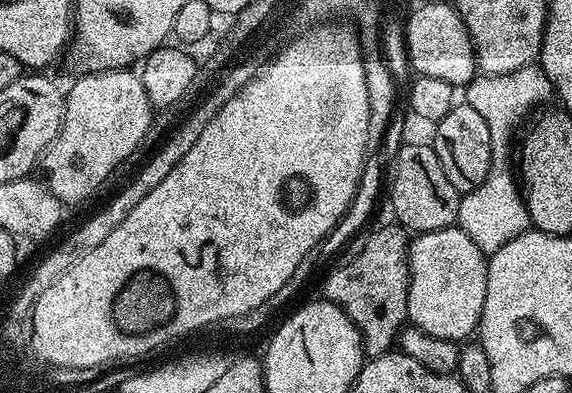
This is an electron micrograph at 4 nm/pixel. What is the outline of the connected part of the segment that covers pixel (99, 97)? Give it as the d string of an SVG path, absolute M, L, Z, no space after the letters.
M124 69L83 73L71 88L66 88L59 136L43 152L41 160L41 171L43 167L47 174L46 186L58 197L60 203L70 205L89 198L114 173L115 167L121 166L142 145L143 138L151 127L153 108L145 93L142 78L133 72L134 70Z

